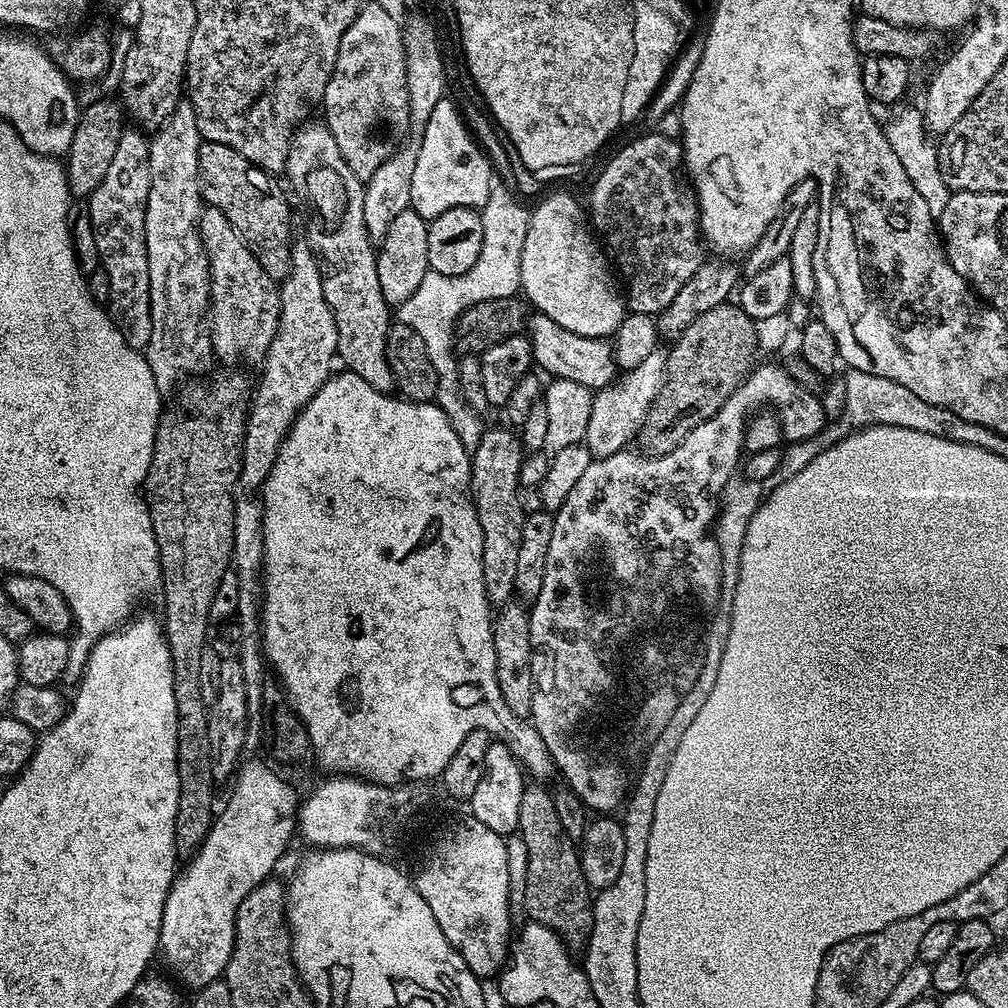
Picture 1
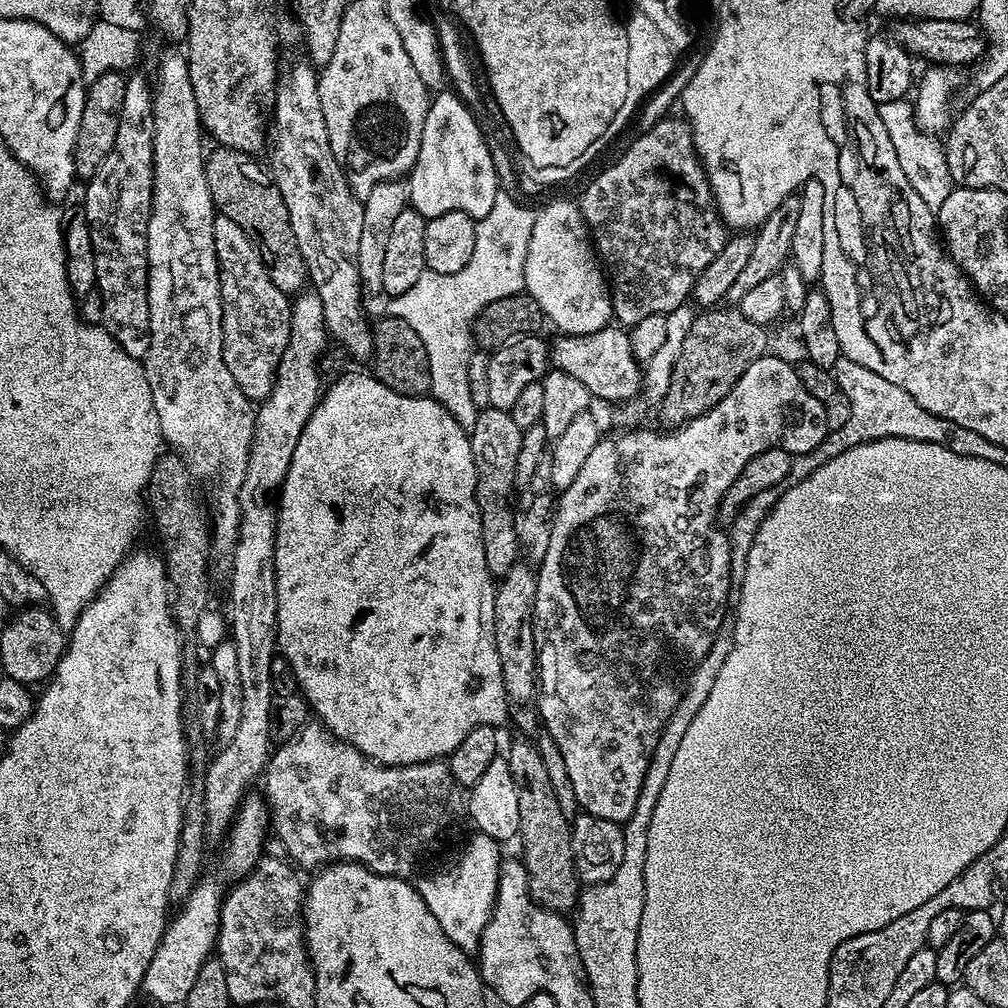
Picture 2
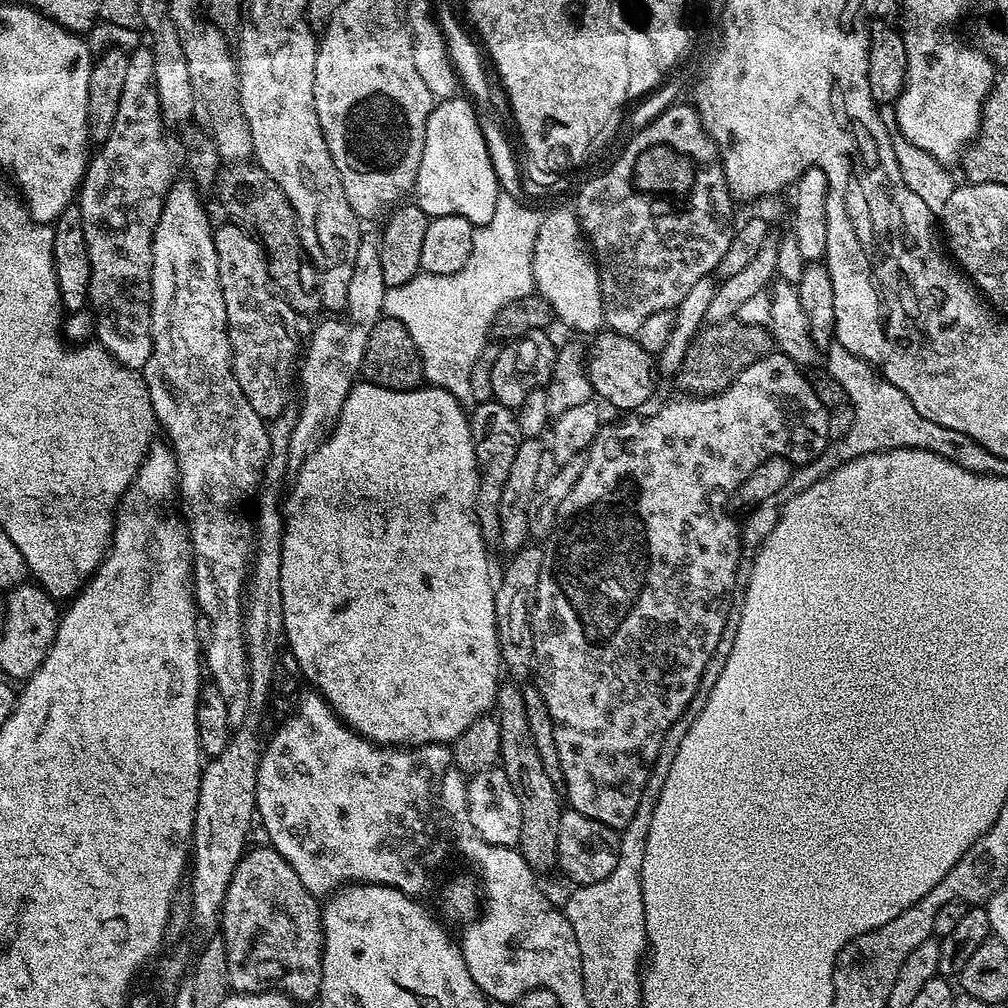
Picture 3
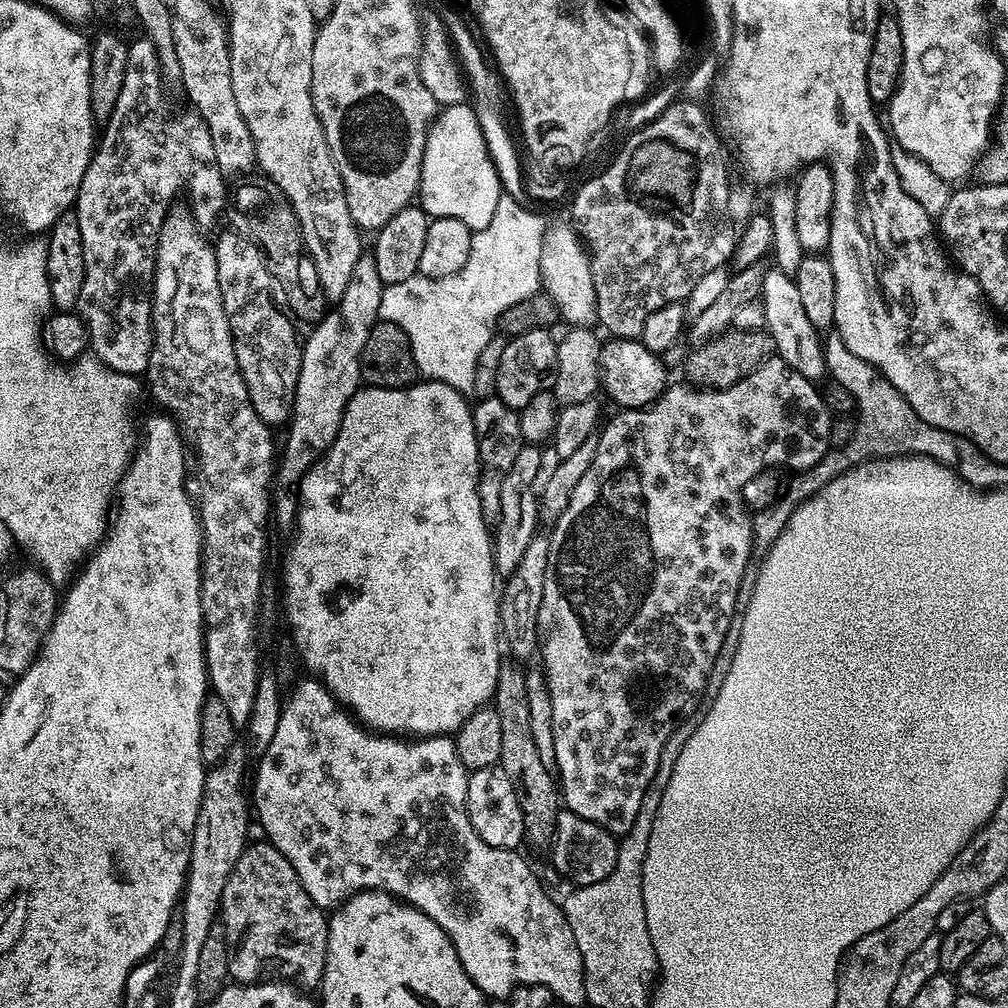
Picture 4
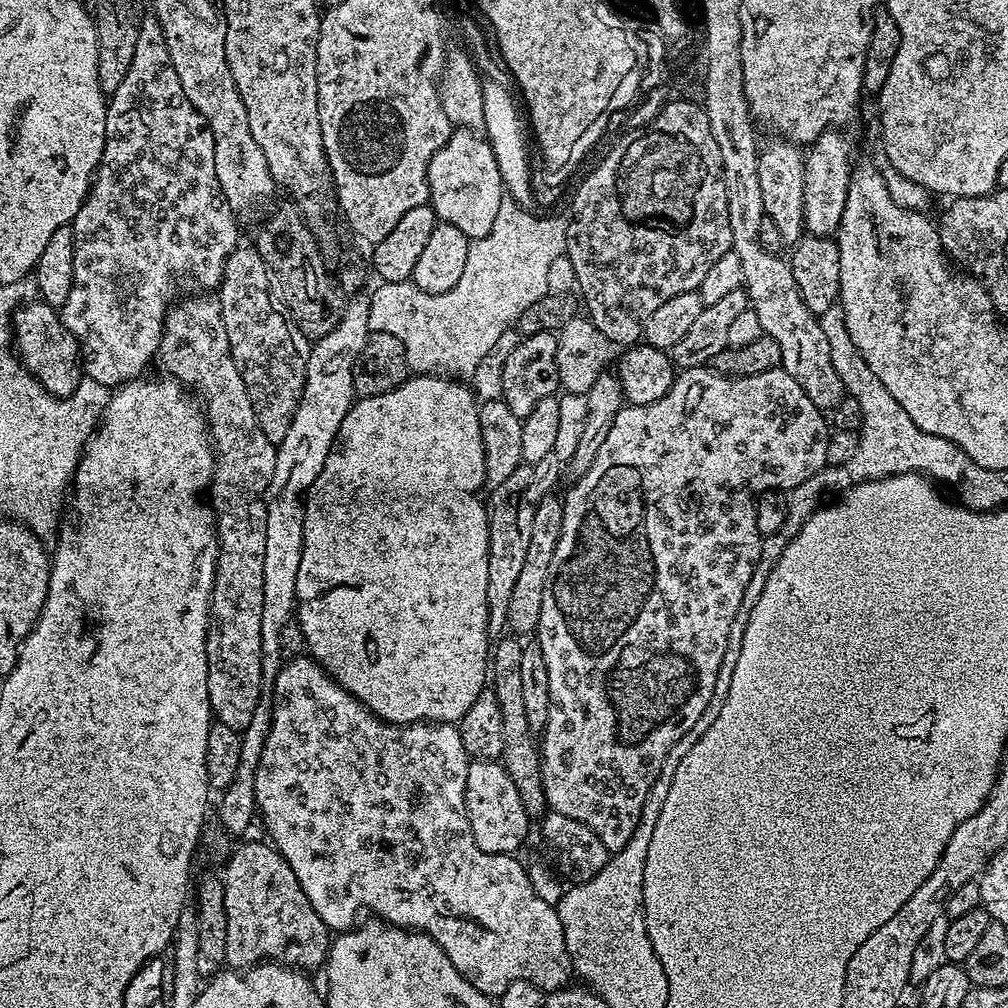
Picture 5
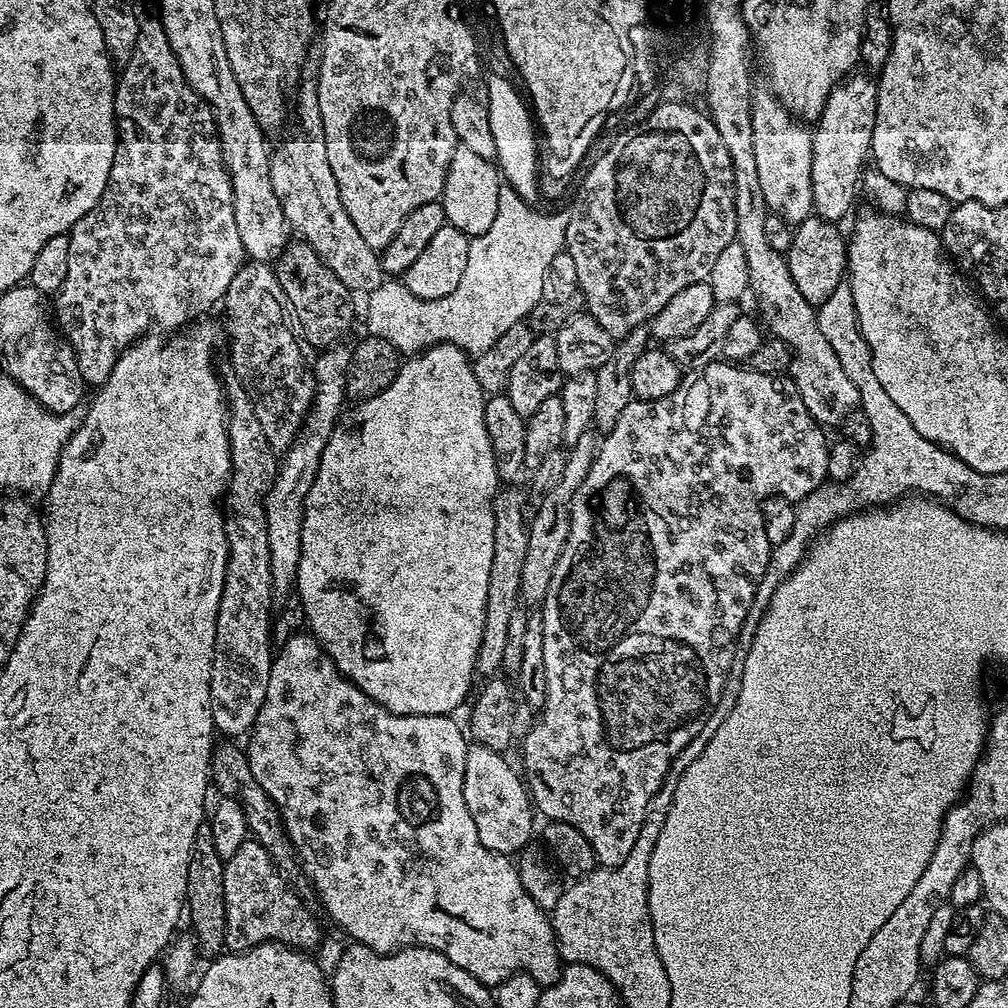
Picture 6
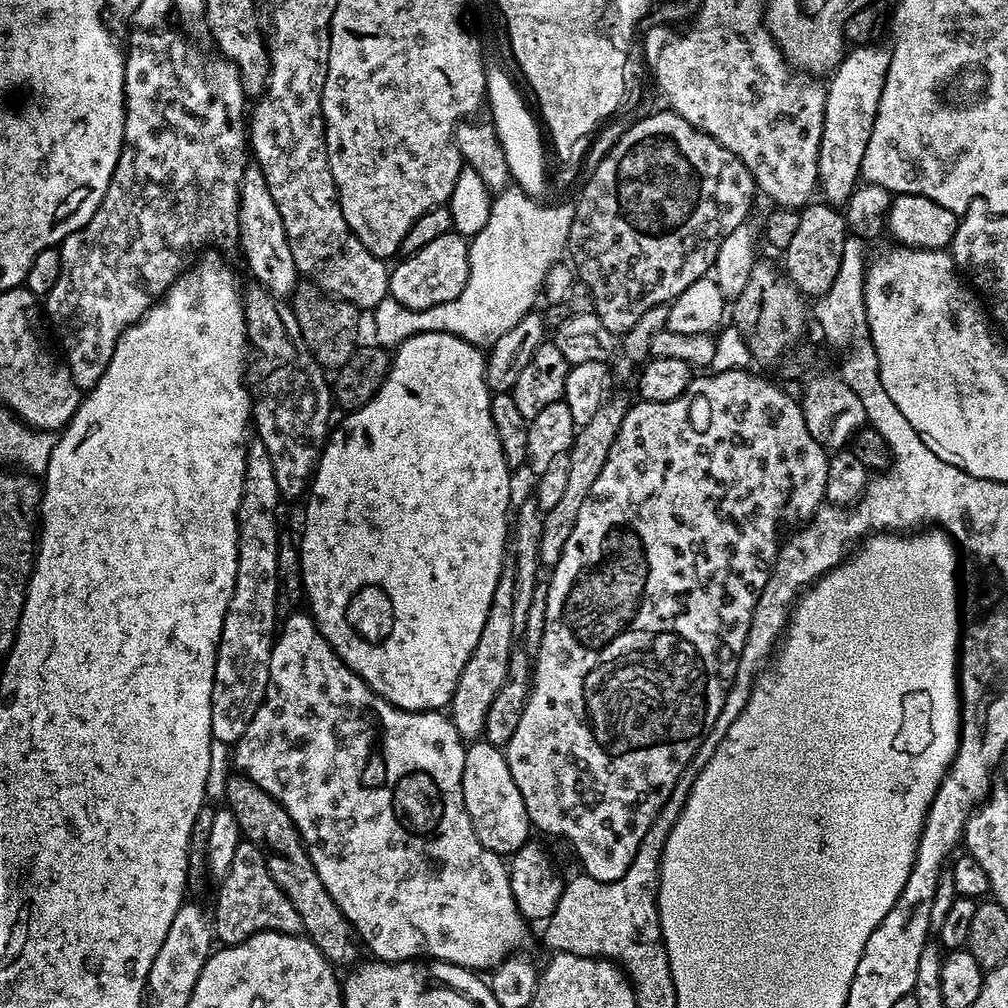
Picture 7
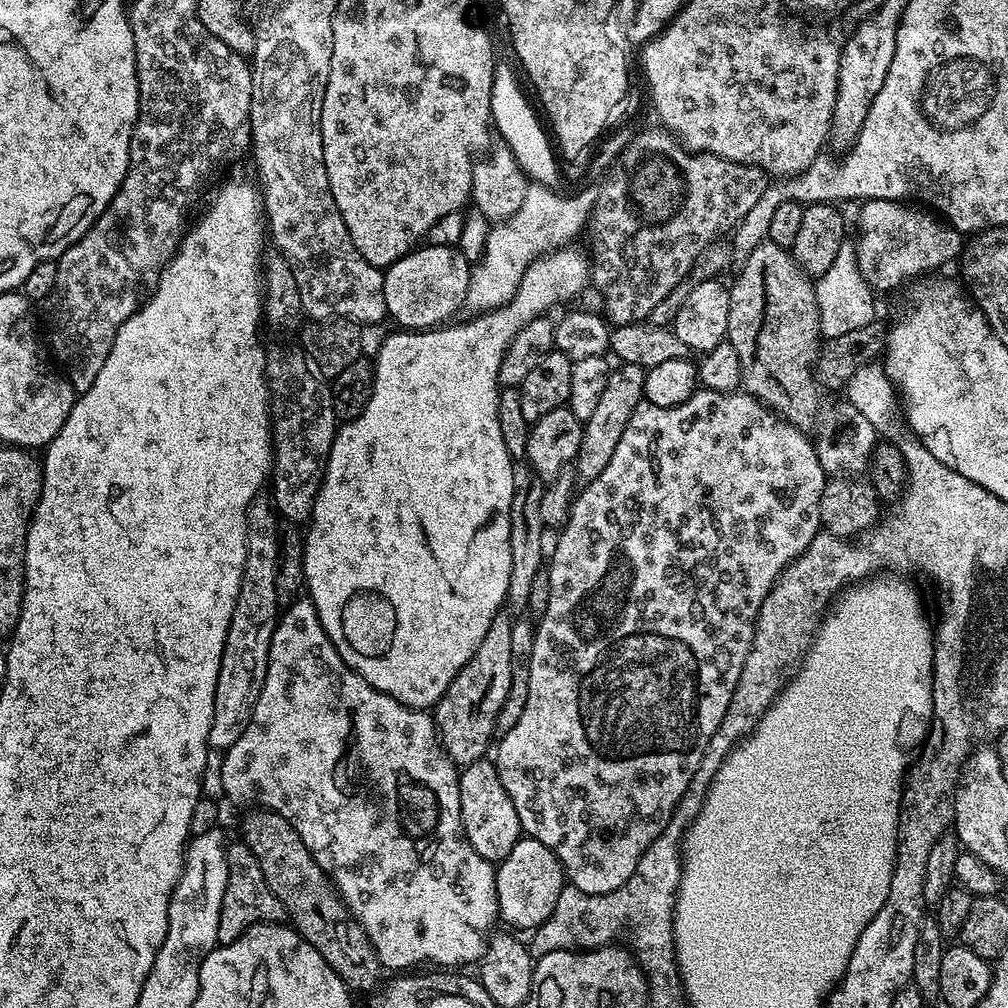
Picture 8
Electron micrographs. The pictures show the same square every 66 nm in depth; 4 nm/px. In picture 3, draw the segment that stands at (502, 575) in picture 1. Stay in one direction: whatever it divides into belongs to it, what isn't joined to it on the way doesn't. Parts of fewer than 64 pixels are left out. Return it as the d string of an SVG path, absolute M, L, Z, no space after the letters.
M494 399L484 404L476 404L470 412L472 425L472 441L476 443L476 466L478 479L476 481L476 520L480 523L480 533L485 541L496 542L500 538L500 503L502 490L513 479L510 470L514 454L519 450L521 434L518 430L515 411L502 406Z

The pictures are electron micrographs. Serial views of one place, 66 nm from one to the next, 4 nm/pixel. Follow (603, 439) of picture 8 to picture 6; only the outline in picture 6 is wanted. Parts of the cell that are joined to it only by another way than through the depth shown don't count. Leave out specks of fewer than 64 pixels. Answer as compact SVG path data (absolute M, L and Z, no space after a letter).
M588 431L578 438L578 442L567 449L566 467L562 470L561 481L550 490L542 506L533 511L529 521L525 565L522 566L521 603L528 608L541 605L549 592L550 580L553 578L554 566L569 540L570 522L572 521L572 504L577 492L589 474L590 466L596 460L598 436L595 431Z

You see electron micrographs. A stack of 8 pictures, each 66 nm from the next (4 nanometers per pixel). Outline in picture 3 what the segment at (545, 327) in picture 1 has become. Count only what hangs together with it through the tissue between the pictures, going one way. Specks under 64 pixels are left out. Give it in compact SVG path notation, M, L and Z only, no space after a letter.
M611 330L601 331L595 339L597 340L593 342L592 348L590 344L590 371L588 374L593 393L601 401L609 400L616 408L628 408L624 410L643 409L640 407L651 398L652 391L656 388L656 380L658 381L657 373L654 371L653 357L646 350L642 350L642 346L635 338L623 336Z

